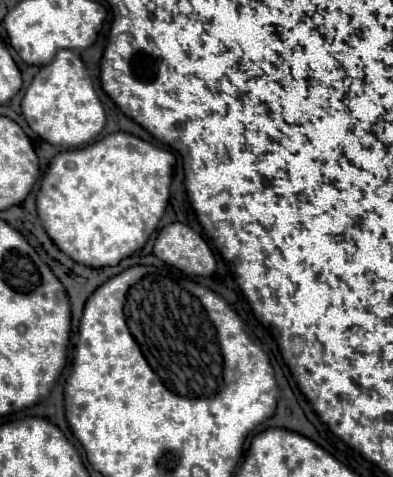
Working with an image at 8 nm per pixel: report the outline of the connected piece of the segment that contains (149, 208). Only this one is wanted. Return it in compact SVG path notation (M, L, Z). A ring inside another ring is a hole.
M114 132L86 148L60 152L52 158L43 175L36 202L38 216L54 244L72 260L90 268L116 266L120 260L140 250L156 230L169 203L175 162L170 150L158 148L128 132Z

